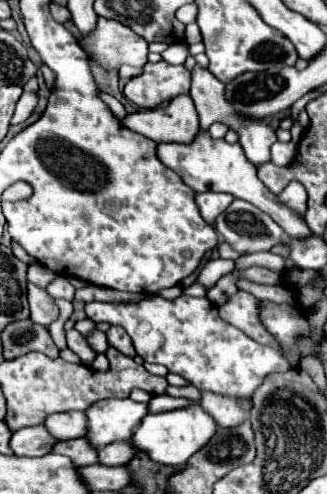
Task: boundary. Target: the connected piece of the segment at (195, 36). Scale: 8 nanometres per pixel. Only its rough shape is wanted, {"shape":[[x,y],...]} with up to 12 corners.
{"shape":[[196,22],[185,26],[184,39],[189,45],[202,41]]}

